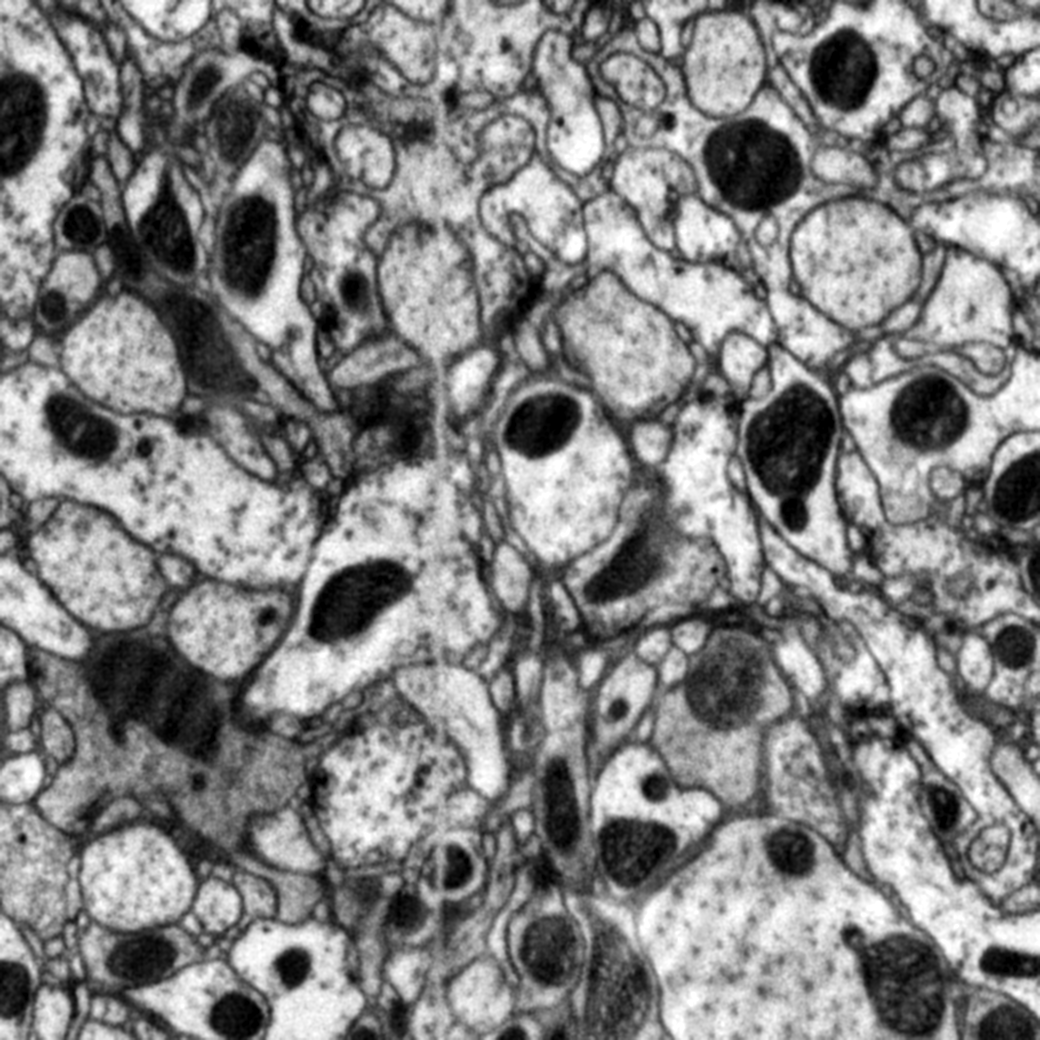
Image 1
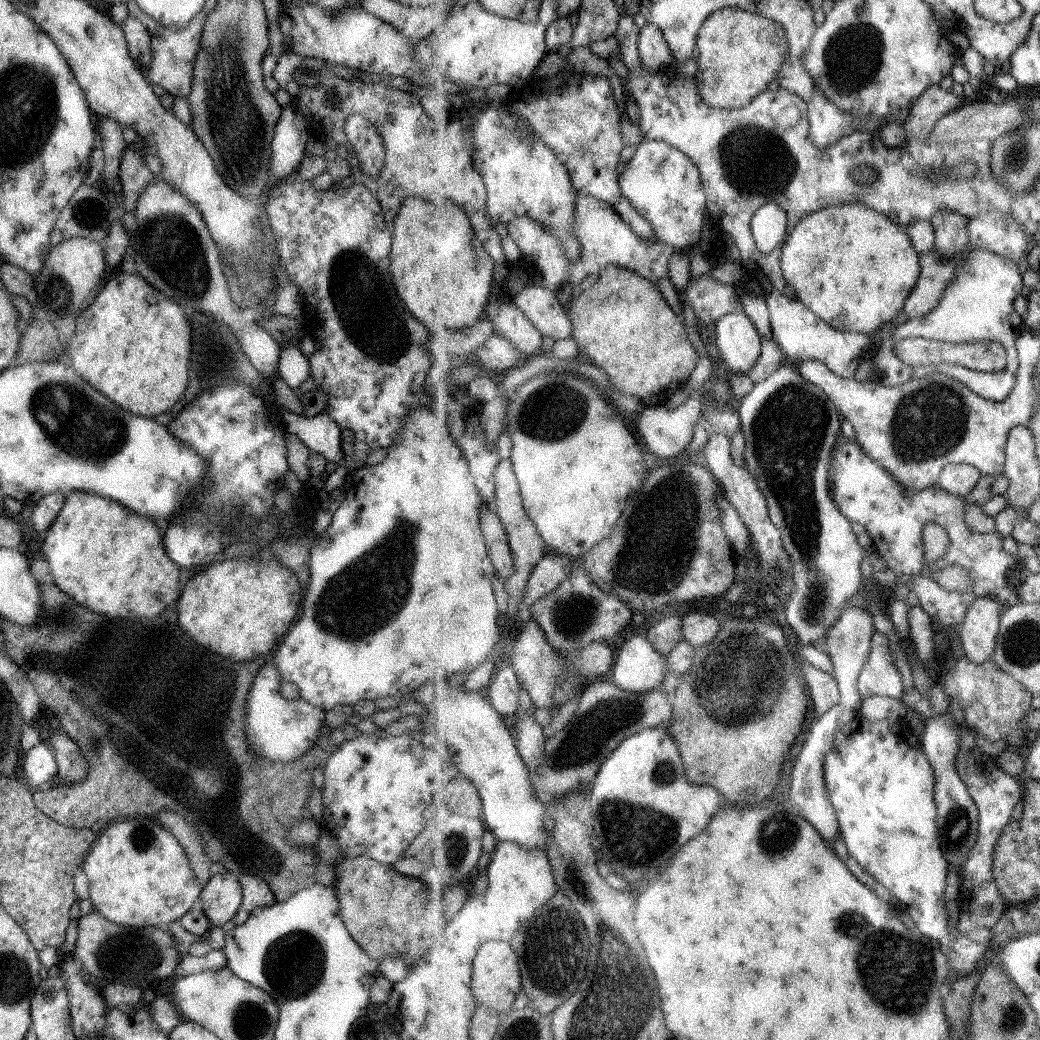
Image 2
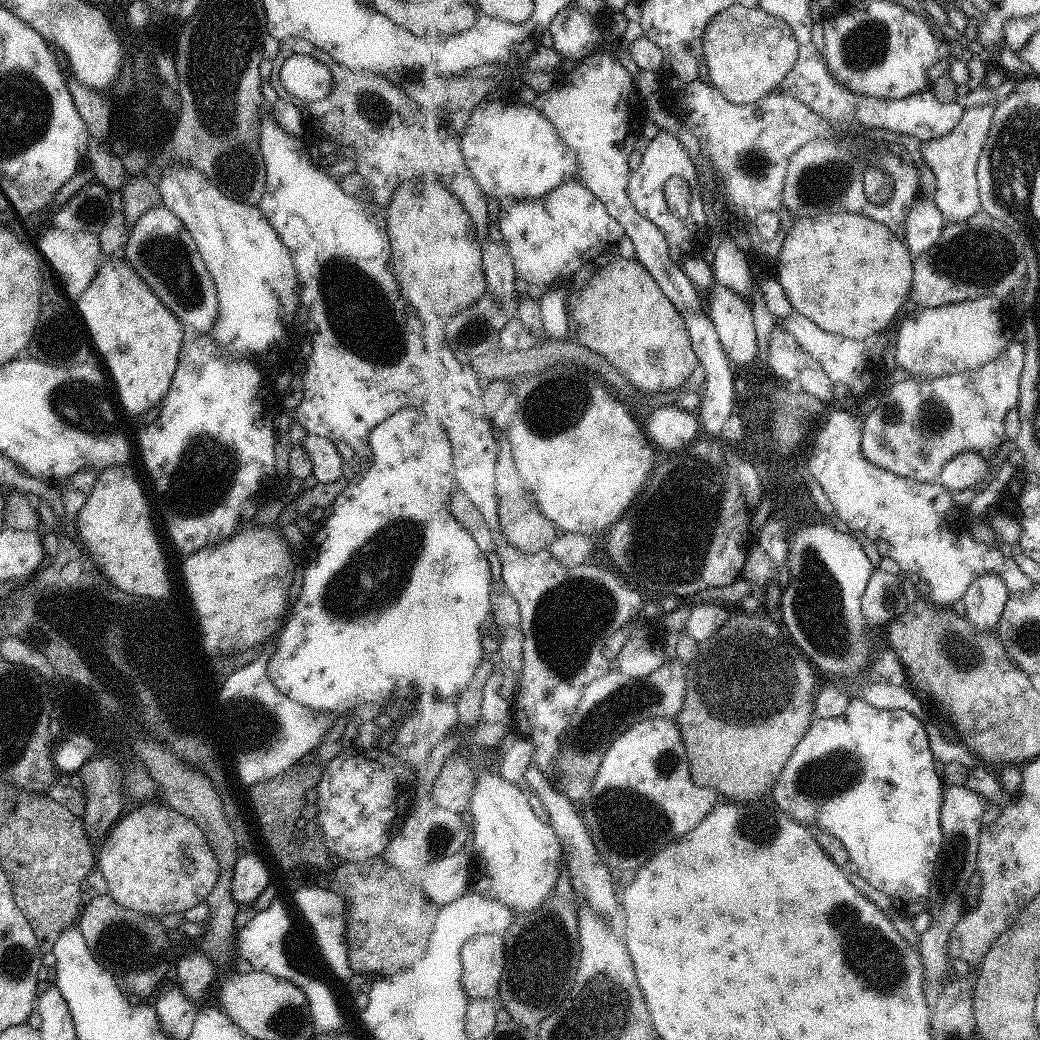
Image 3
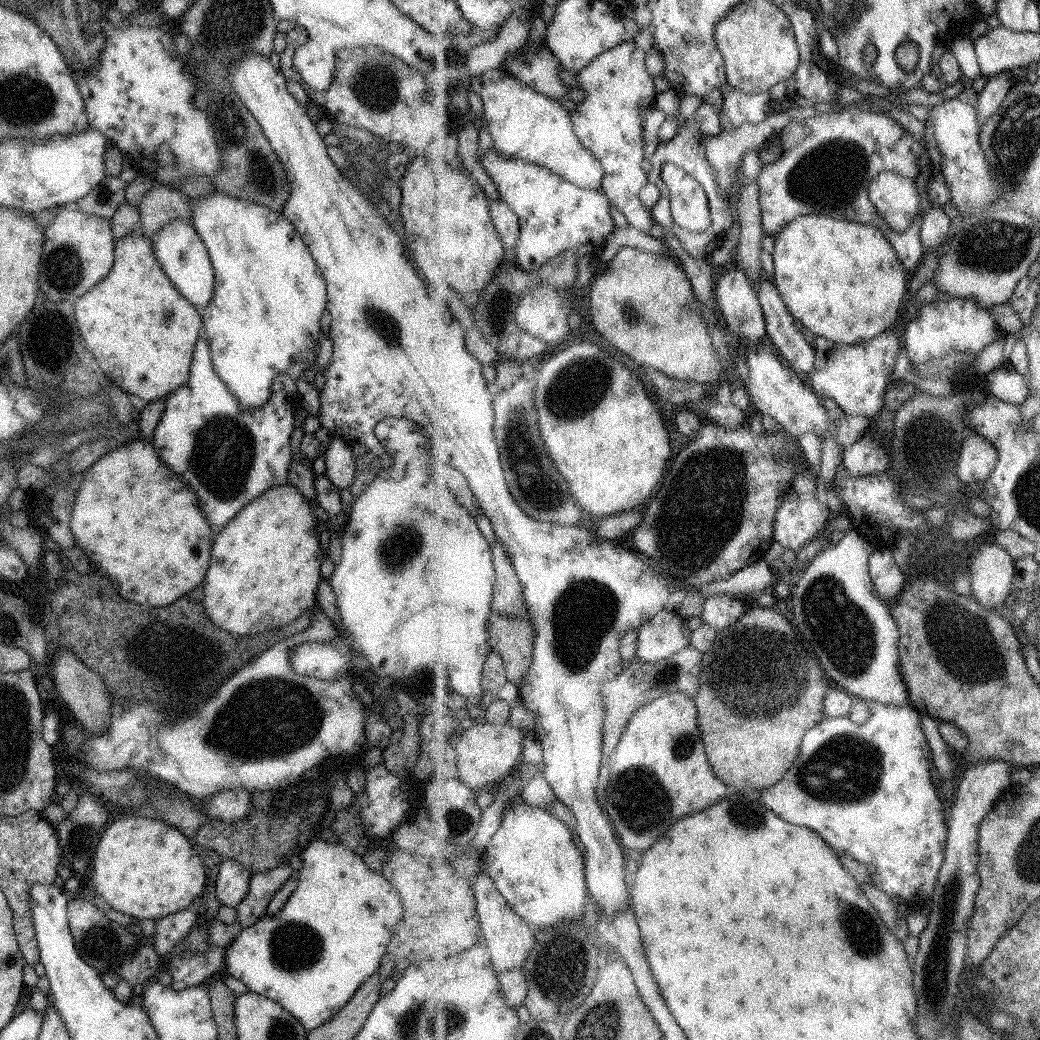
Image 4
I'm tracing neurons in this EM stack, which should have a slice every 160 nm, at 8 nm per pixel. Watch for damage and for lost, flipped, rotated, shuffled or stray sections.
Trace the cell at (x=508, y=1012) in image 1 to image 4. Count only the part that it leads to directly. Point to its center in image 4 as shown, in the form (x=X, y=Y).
(x=509, y=940)

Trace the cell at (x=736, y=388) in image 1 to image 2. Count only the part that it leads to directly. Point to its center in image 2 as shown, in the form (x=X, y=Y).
(x=739, y=342)

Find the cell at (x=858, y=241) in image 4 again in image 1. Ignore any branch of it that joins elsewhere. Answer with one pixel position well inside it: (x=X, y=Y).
(x=856, y=259)

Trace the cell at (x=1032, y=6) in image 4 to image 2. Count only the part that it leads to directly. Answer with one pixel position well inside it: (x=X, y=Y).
(x=1029, y=66)

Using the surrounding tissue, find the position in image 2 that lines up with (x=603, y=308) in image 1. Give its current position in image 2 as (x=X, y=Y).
(x=603, y=308)

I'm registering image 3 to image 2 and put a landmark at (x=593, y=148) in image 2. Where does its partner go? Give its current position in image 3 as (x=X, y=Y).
(x=588, y=150)

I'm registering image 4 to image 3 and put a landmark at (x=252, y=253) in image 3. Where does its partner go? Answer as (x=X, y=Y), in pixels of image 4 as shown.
(x=262, y=249)

